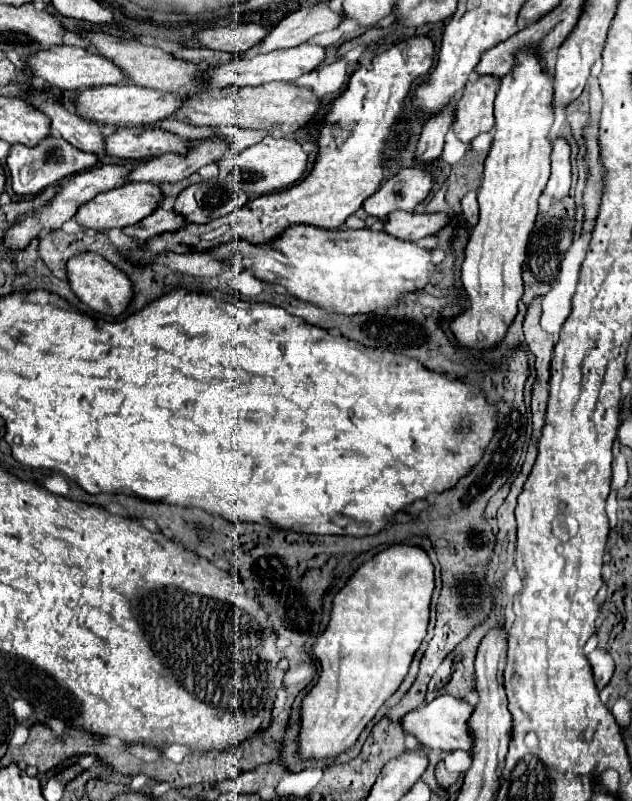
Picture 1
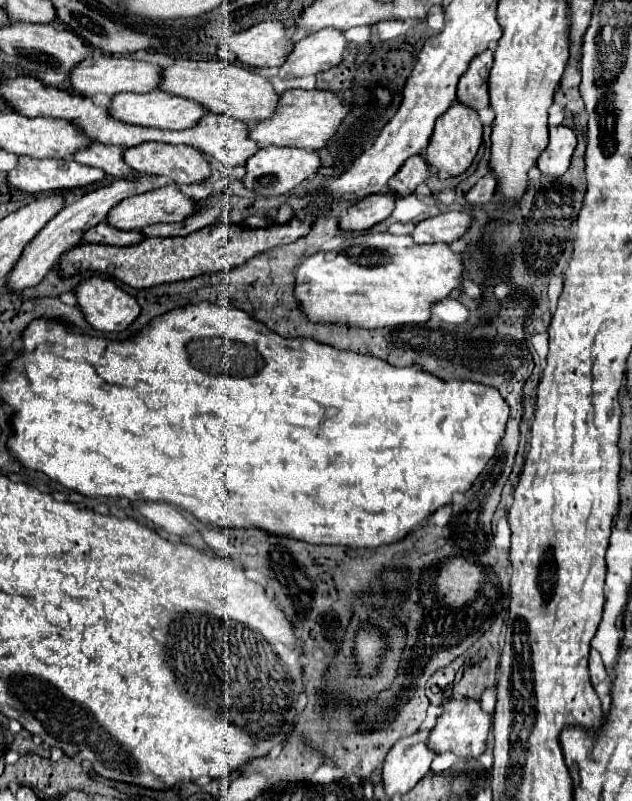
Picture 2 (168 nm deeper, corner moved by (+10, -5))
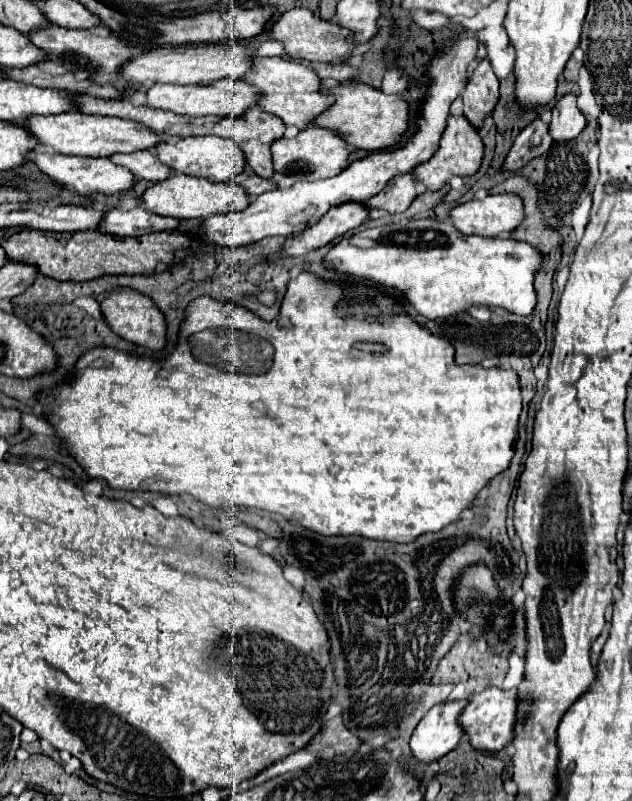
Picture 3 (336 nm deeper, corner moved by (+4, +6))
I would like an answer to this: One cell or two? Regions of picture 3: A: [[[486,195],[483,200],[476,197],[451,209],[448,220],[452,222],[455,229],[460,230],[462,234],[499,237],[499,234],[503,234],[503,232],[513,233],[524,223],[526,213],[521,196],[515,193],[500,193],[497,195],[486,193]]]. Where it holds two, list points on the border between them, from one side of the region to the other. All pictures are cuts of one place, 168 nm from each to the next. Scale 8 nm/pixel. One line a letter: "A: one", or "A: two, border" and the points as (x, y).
A: one

